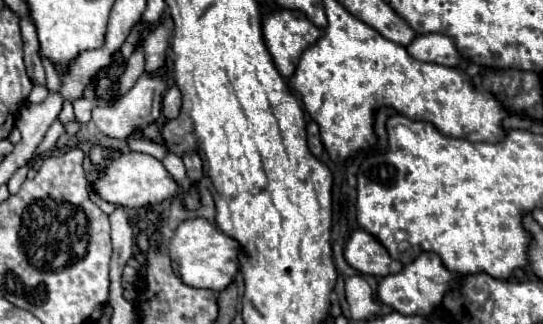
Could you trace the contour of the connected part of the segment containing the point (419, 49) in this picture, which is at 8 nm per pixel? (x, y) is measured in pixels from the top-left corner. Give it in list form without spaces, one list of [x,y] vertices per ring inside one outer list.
[[[425,34],[415,36],[413,42],[407,46],[409,54],[419,62],[433,62],[441,66],[457,66],[461,56],[453,44],[453,40],[445,34]]]

